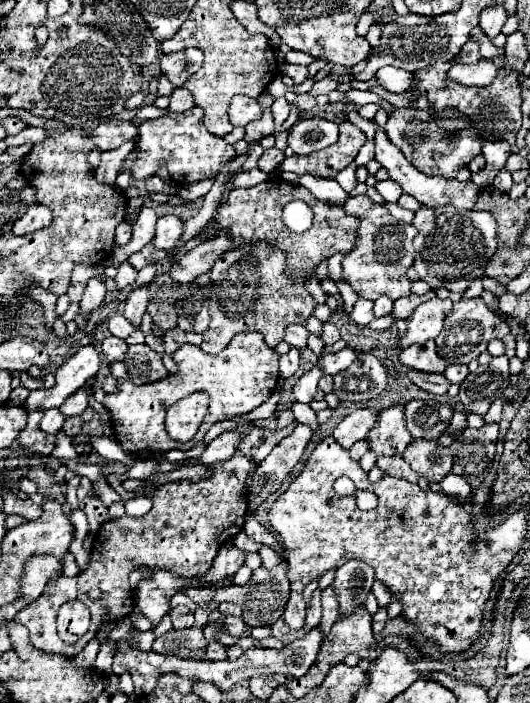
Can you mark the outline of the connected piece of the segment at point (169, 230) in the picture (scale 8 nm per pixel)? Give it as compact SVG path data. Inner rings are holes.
M176 215L160 217L156 223L156 235L152 239L152 245L156 249L164 249L164 251L172 249L180 239L182 229L184 229L184 223Z

